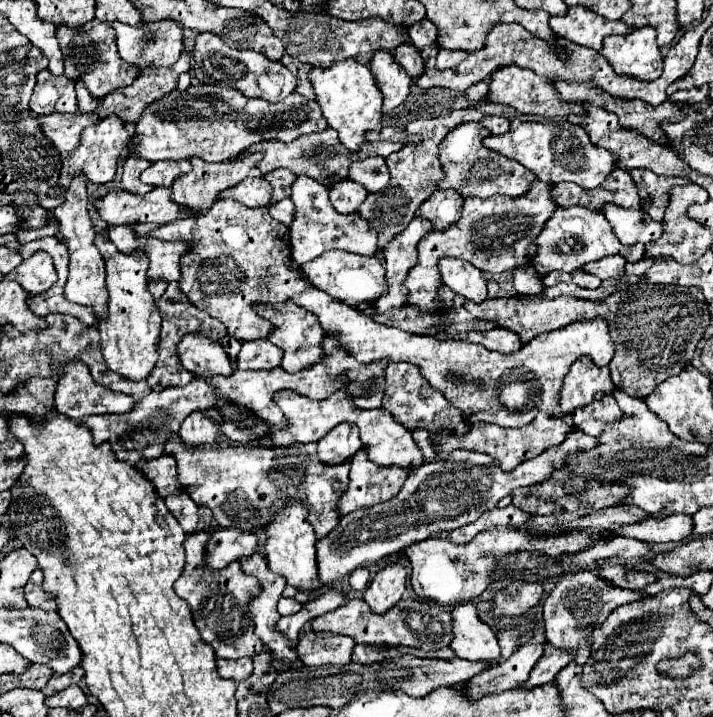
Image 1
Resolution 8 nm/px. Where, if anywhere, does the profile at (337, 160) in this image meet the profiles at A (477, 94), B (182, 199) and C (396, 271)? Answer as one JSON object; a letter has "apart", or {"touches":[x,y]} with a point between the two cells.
{"A":"apart","B":{"touches":[259,160]},"C":"apart"}

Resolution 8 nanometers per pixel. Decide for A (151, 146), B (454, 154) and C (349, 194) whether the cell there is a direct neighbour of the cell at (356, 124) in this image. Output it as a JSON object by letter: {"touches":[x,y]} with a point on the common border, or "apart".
{"A":{"touches":[322,112]},"B":"apart","C":"apart"}

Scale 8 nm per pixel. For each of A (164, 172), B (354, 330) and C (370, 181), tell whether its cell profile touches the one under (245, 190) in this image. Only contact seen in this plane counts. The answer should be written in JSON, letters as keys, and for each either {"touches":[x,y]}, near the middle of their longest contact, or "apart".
{"A":"apart","B":{"touches":[242,203]},"C":"apart"}

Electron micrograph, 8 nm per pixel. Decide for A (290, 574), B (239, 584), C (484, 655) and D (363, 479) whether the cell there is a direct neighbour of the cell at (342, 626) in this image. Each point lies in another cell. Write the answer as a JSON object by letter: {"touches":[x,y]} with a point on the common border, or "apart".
{"A":"apart","B":"apart","C":{"touches":[452,628]},"D":"apart"}

